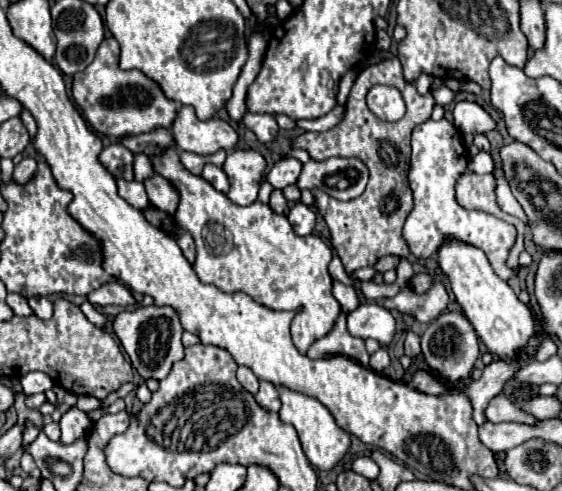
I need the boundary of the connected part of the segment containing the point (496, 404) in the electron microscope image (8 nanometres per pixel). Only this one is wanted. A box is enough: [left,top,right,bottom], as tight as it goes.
[484,391,522,423]

